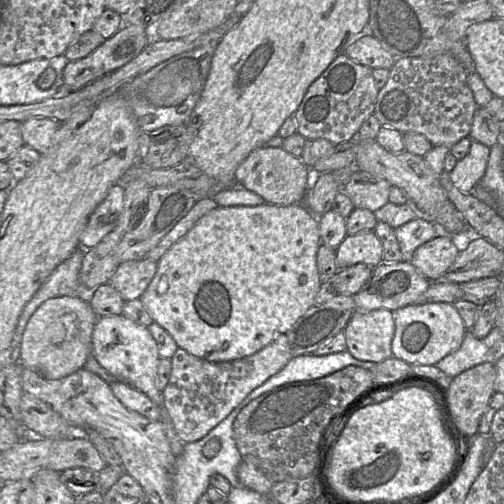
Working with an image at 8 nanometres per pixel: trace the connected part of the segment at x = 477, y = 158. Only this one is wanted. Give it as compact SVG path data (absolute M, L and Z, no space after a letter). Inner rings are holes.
M472 140L468 153L463 159L457 160L455 167L449 172L448 178L460 192L472 193L476 185L484 176L488 164L489 155L490 147Z

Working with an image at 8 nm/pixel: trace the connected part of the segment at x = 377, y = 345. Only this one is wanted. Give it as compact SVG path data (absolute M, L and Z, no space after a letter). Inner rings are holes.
M375 309L366 313L354 312L343 330L347 351L356 359L379 363L392 355L391 343L395 332L394 313Z

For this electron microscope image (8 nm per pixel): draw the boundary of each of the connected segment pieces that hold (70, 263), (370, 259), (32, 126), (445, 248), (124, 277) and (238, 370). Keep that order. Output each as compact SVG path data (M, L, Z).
M77 249L68 259L59 264L51 274L44 280L40 288L33 295L30 301L24 306L15 329L14 342L19 343L21 347L21 341L23 332L27 325L27 322L35 310L47 299L61 296L79 297L90 303L93 290L87 289L79 279L79 273L81 269L82 260L87 249Z
M373 231L348 234L336 250L338 270L355 264L366 264L372 268L382 261L382 245Z
M31 118L21 123L24 144L45 154L52 146L59 122L51 118Z
M437 235L414 251L410 263L430 281L437 281L454 263L459 246L451 236Z
M150 259L131 260L120 263L109 283L125 301L140 298L157 270L157 262Z
M286 334L277 335L260 351L244 358L213 363L189 354L178 347L171 358L172 370L167 386L161 392L165 413L183 443L195 442L222 422L254 389L283 369L293 358Z

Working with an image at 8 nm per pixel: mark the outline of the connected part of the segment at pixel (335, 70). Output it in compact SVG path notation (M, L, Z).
M340 54L310 85L294 114L296 132L306 139L326 139L335 145L355 141L362 123L374 113L379 89L371 68Z

